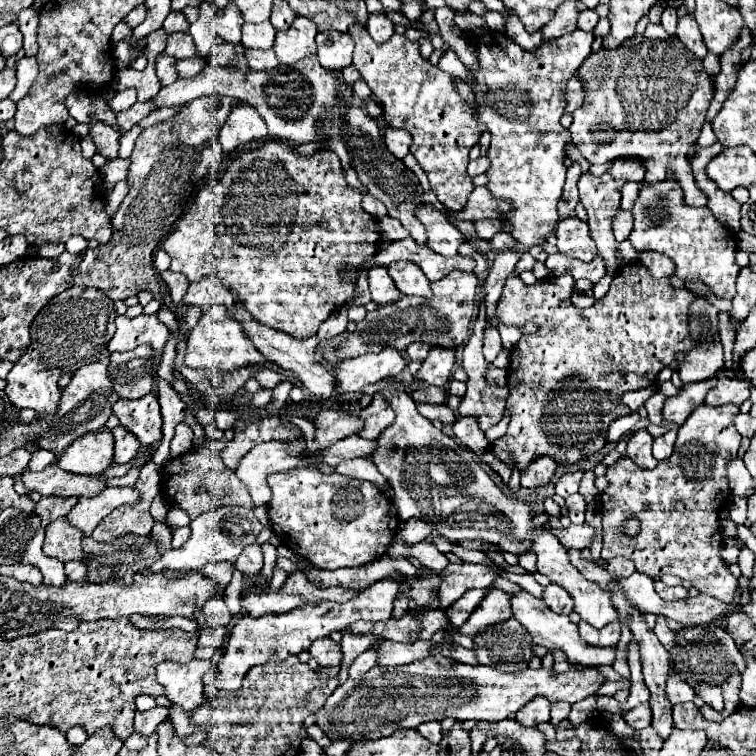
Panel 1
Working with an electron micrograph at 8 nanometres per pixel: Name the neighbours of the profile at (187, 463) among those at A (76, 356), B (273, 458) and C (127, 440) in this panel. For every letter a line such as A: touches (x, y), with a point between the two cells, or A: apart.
A: apart
B: touches (245, 487)
C: apart

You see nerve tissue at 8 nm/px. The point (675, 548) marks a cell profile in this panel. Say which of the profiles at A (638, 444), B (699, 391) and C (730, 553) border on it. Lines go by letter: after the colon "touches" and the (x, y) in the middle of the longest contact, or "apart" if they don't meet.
A: touches (638, 465)
B: touches (690, 413)
C: touches (720, 553)

